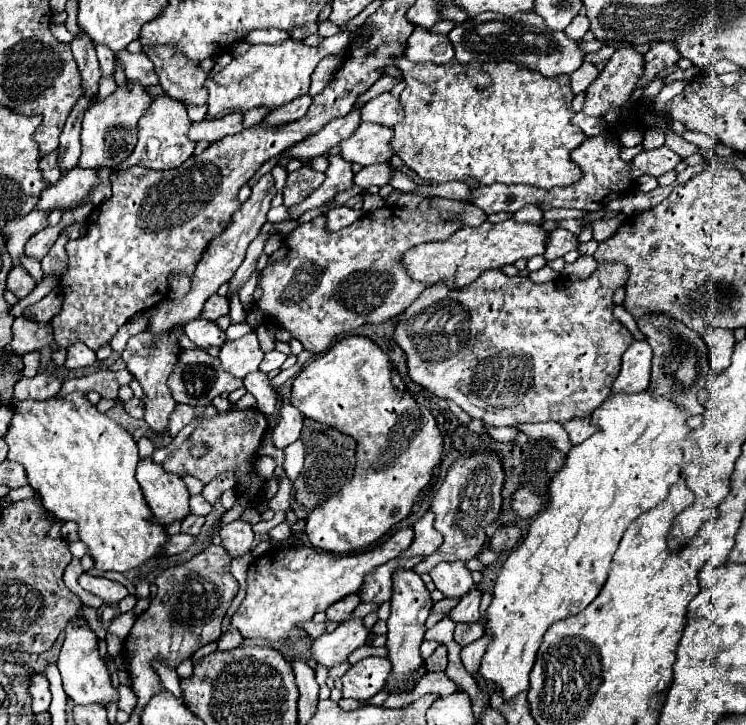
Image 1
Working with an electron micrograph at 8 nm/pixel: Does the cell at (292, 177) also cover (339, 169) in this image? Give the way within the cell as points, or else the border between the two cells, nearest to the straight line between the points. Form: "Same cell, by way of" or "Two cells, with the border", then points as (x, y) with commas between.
Two cells, with the border (288, 207), (296, 206), (307, 198), (311, 192), (320, 188), (321, 184), (325, 181), (324, 173)

